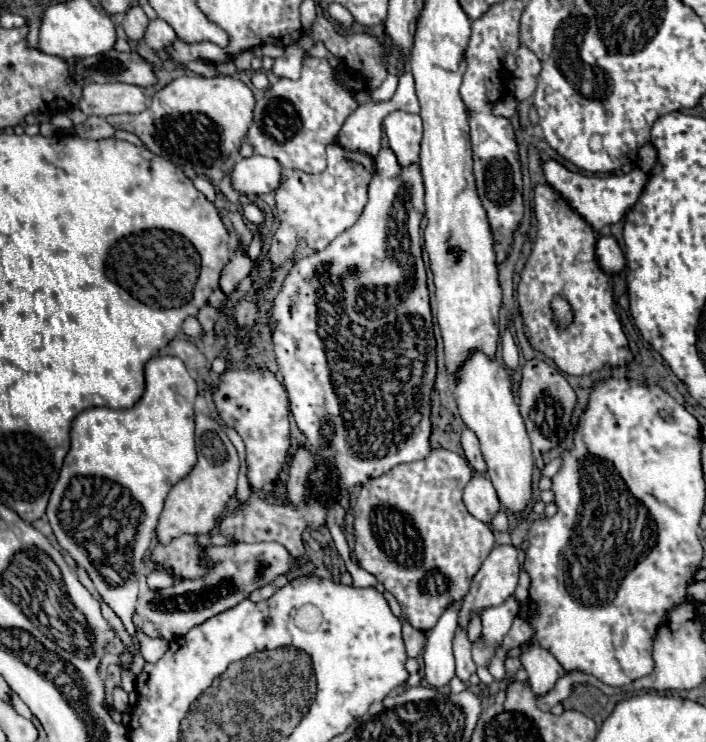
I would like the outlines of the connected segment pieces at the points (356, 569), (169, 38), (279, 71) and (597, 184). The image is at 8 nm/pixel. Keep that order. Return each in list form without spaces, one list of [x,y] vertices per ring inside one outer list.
[[[348,556],[344,558],[344,562],[346,562],[348,572],[350,572],[352,578],[354,578],[354,586],[356,586],[356,588],[370,588],[370,586],[376,586],[378,580],[376,580],[372,574],[368,574],[366,570],[362,570],[360,566],[354,566]]]
[[[154,18],[150,20],[146,32],[144,32],[144,42],[154,50],[160,52],[164,46],[170,46],[176,40],[176,34],[172,30],[172,26],[168,22],[164,22],[162,18]]]
[[[296,44],[286,48],[286,54],[274,60],[274,68],[272,72],[278,78],[290,78],[296,80],[300,76],[300,68],[302,68],[302,58],[306,56],[306,52],[302,48],[298,48]]]
[[[546,160],[542,162],[542,172],[544,178],[548,182],[548,186],[552,186],[560,196],[564,196],[564,200],[568,200],[568,204],[596,230],[600,232],[604,226],[610,226],[614,222],[618,222],[626,210],[630,210],[644,184],[646,184],[646,174],[636,168],[630,174],[608,174],[608,176],[586,176],[586,174],[578,174],[578,172],[570,172],[566,166],[562,166],[556,160]]]

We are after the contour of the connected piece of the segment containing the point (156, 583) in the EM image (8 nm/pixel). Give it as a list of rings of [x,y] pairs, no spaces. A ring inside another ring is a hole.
[[[154,568],[152,572],[150,572],[150,576],[148,576],[148,586],[152,588],[152,590],[156,590],[156,588],[166,588],[166,586],[172,586],[172,584],[176,584],[178,580],[168,572],[168,570],[164,570],[164,568]]]

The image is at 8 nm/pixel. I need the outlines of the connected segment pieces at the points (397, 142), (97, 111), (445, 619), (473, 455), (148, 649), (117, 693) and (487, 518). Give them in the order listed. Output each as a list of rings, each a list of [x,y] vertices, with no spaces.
[[[392,112],[384,118],[384,132],[388,134],[390,148],[398,156],[400,166],[418,162],[420,140],[422,140],[422,120],[418,114]]]
[[[108,82],[108,84],[88,84],[82,88],[80,110],[94,116],[110,114],[134,114],[146,108],[146,96],[140,86]]]
[[[454,602],[430,630],[424,648],[424,680],[432,688],[442,688],[454,678],[452,640],[458,628],[460,602]]]
[[[464,428],[462,432],[462,448],[464,448],[464,454],[466,454],[466,460],[468,464],[474,468],[476,474],[484,474],[486,472],[486,462],[482,458],[482,452],[480,452],[480,444],[478,444],[478,438],[472,430]]]
[[[136,632],[138,640],[140,640],[140,654],[144,656],[146,662],[156,662],[164,656],[164,652],[168,650],[168,642],[164,640],[152,640],[148,636],[144,636],[142,632]]]
[[[118,686],[114,688],[114,710],[118,710],[122,714],[122,724],[126,726],[130,720],[130,712],[128,712],[128,694]]]
[[[474,476],[468,486],[464,488],[464,504],[468,512],[482,520],[484,524],[490,524],[492,518],[500,510],[500,502],[496,496],[496,490],[492,482],[486,476]]]

